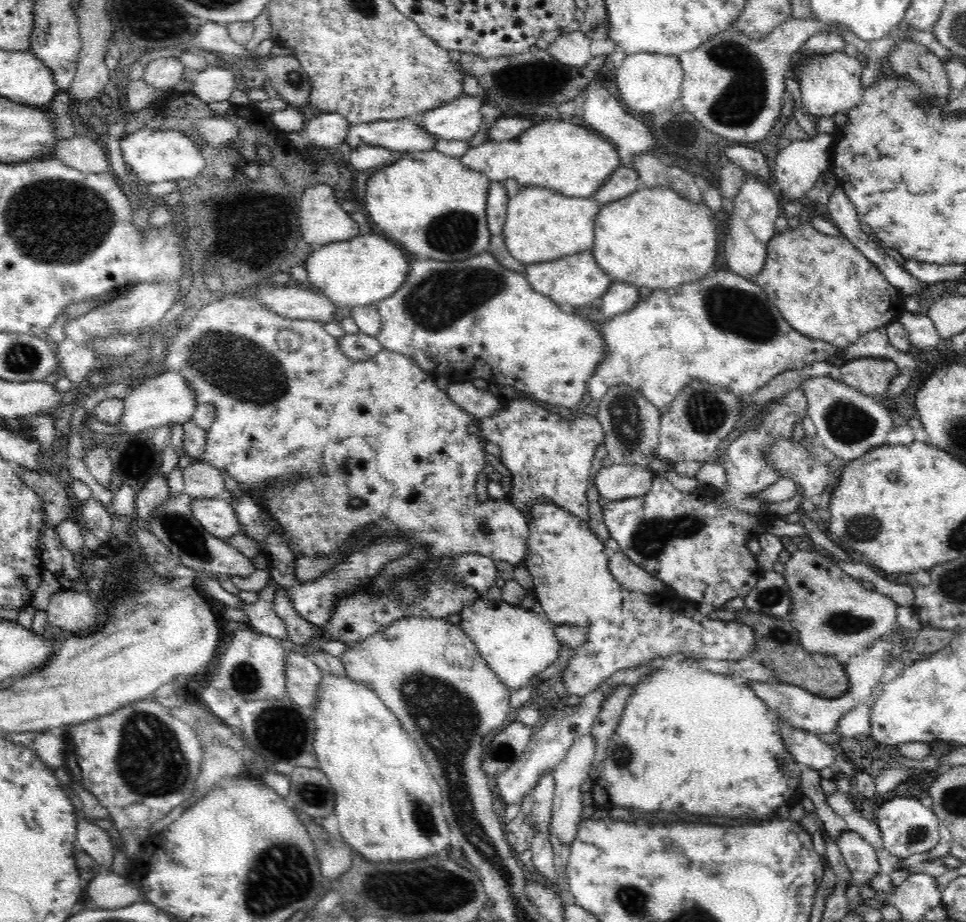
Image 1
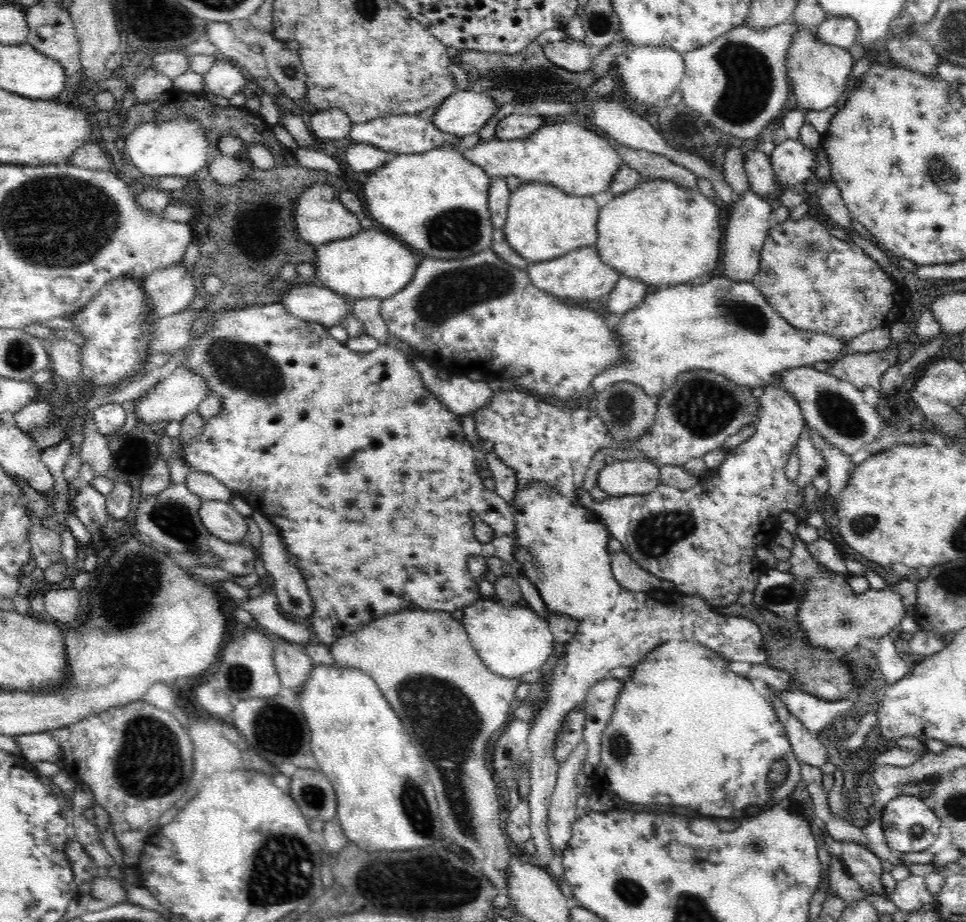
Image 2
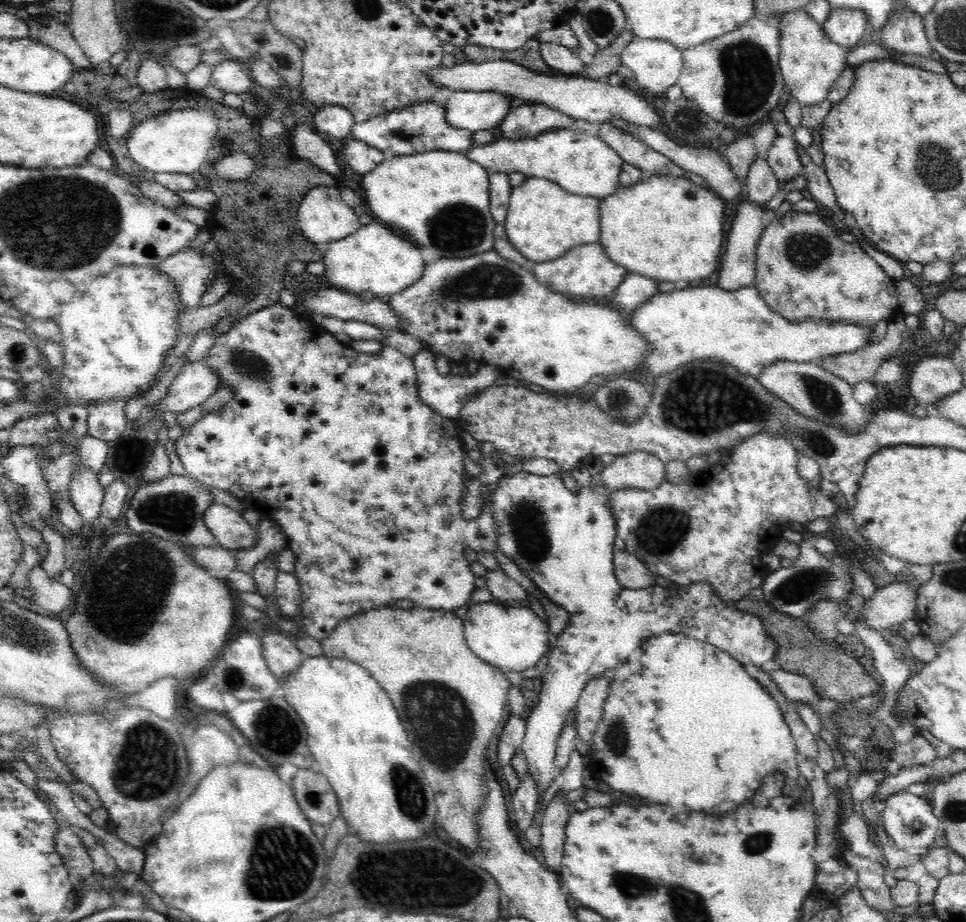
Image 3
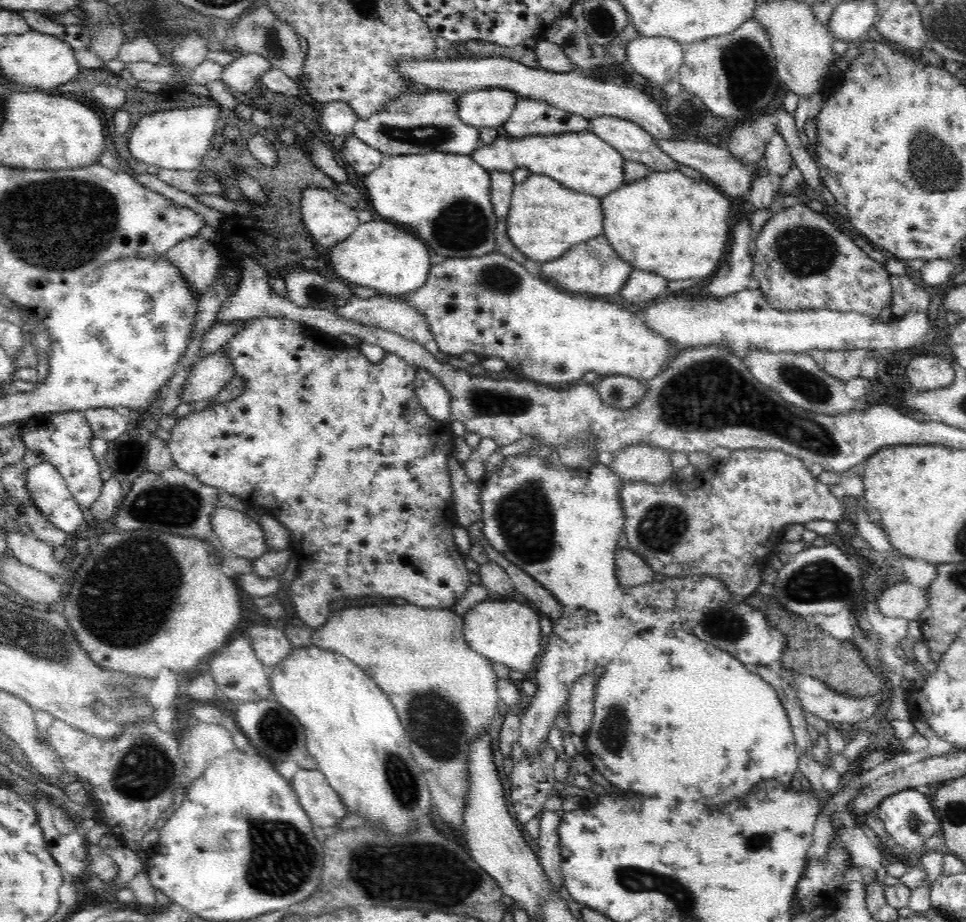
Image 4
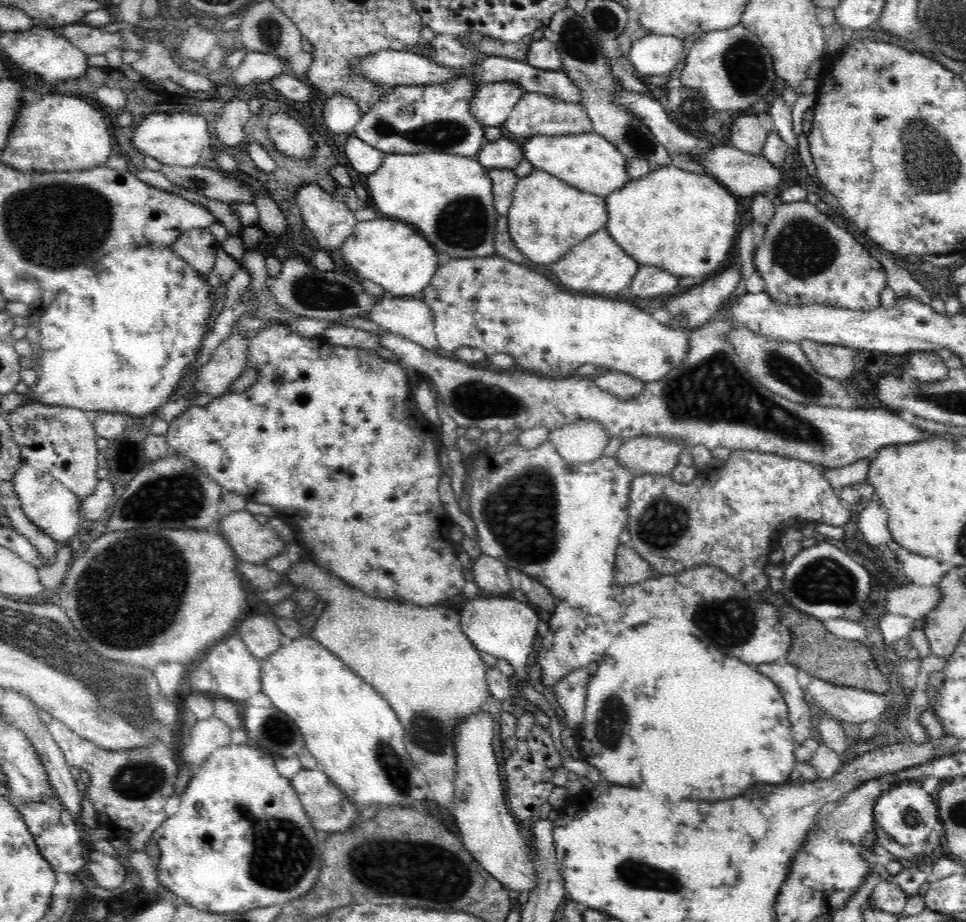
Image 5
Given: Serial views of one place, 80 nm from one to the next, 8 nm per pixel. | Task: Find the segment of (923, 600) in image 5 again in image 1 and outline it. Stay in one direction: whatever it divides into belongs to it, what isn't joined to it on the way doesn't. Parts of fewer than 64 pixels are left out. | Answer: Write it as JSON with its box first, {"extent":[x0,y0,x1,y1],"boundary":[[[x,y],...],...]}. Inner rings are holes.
{"extent":[783,550,898,658],"boundary":[[[792,550],[783,572],[788,589],[792,591],[791,607],[787,620],[799,632],[801,647],[814,654],[835,655],[844,658],[865,651],[876,639],[892,632],[896,626],[898,605],[892,598],[880,594],[876,589],[866,590],[856,579],[832,561],[815,551]]]}

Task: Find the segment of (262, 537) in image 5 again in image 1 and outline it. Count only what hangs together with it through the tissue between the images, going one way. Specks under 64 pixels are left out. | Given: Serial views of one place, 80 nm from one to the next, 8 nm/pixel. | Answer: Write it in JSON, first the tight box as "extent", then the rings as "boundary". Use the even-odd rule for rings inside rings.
{"extent":[191,498,240,539],"boundary":[[[220,498],[192,499],[191,509],[206,532],[220,539],[240,532],[237,512],[229,500]]]}

